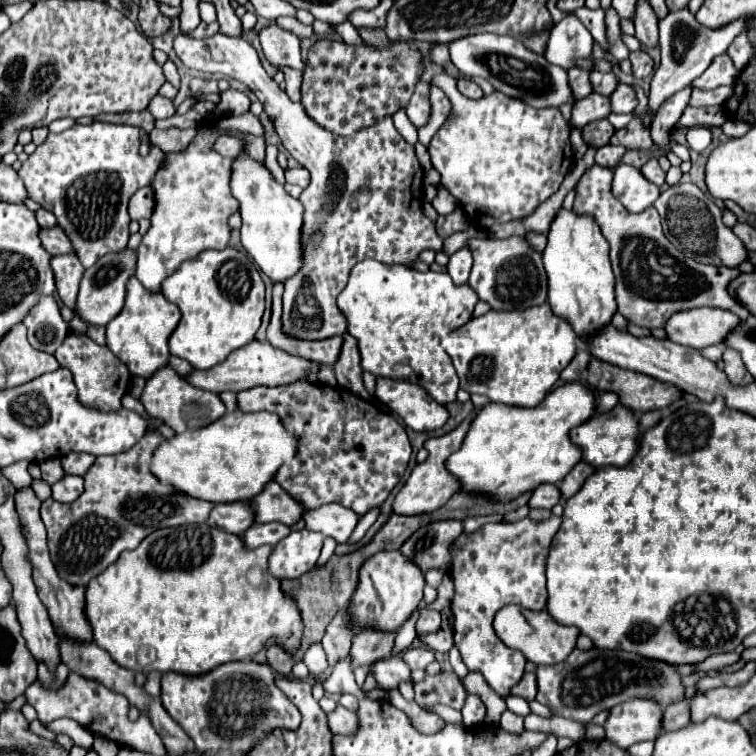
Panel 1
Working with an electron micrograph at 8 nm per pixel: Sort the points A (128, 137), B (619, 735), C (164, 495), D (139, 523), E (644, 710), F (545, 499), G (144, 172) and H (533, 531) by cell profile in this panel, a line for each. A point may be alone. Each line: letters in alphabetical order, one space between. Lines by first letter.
A G
B E
C D
F
H

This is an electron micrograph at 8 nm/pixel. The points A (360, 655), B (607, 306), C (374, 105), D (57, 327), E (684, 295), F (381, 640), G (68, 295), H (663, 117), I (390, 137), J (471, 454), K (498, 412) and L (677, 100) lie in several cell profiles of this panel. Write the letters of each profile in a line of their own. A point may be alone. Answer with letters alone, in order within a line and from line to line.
A F
B
C
D
E
G
H L
I
J K

